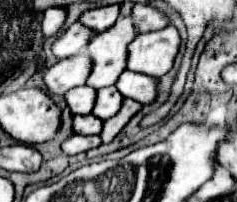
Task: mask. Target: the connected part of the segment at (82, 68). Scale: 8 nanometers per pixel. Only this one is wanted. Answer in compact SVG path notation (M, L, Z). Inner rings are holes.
M77 54L71 58L63 58L51 68L45 70L43 82L47 92L51 94L65 94L75 86L83 86L91 72L91 60L87 54Z

